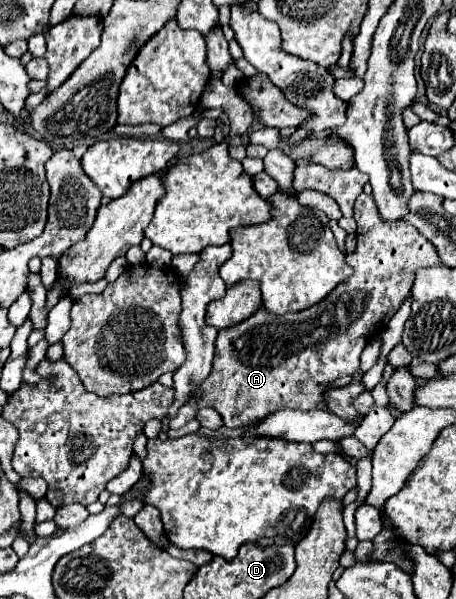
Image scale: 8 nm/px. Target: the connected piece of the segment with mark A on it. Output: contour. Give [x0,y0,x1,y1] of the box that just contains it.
[169,193,439,429]

